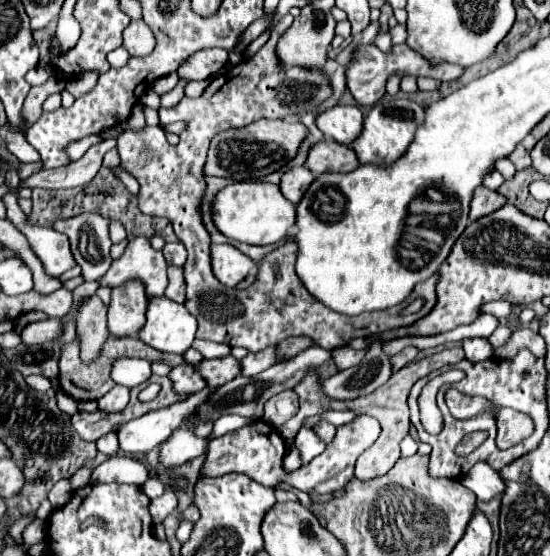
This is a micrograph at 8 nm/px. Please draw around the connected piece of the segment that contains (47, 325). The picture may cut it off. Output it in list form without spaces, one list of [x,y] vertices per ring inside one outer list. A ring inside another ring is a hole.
[[[47,318],[43,322],[27,324],[21,332],[21,342],[27,346],[49,342],[61,334],[61,322],[59,318]]]

